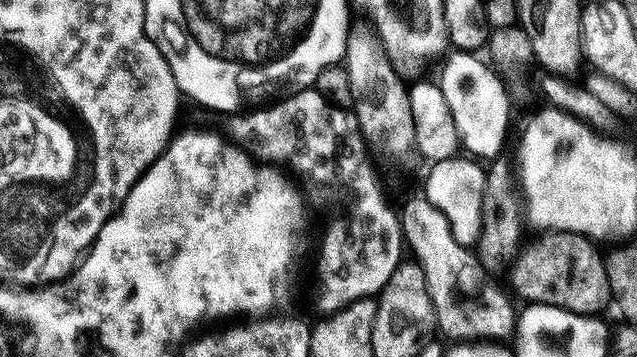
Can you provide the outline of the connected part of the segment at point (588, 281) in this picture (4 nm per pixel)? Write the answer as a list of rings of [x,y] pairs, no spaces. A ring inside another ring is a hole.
[[[549,230],[538,240],[533,240],[520,249],[519,255],[511,265],[513,272],[512,291],[522,296],[522,301],[535,304],[550,304],[566,308],[568,312],[578,312],[584,316],[592,316],[600,313],[600,308],[611,304],[611,293],[609,290],[609,278],[605,269],[605,256],[600,252],[598,245],[588,236],[581,236],[572,230]]]

